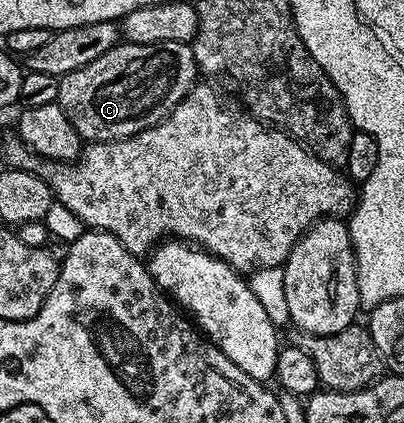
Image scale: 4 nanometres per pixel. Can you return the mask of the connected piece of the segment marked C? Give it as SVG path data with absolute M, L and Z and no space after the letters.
M183 42L118 43L103 58L60 77L57 103L82 141L125 140L167 118L198 79L193 49Z

